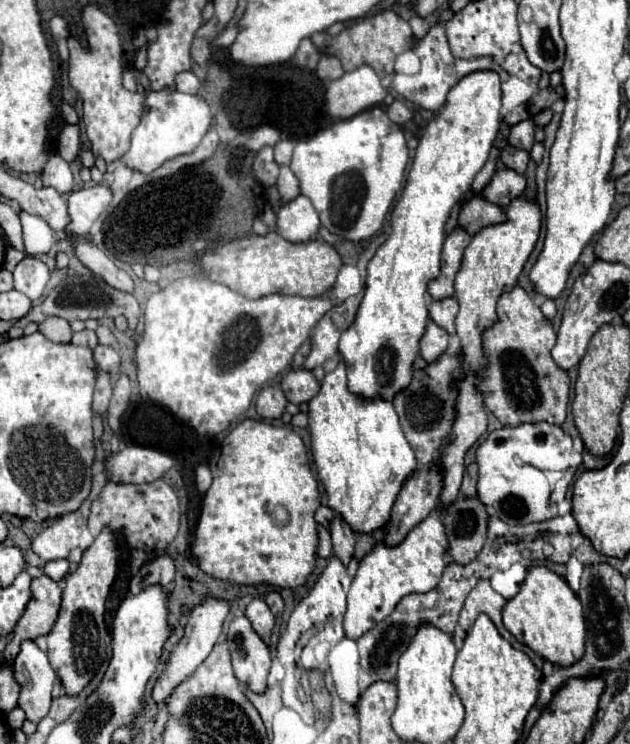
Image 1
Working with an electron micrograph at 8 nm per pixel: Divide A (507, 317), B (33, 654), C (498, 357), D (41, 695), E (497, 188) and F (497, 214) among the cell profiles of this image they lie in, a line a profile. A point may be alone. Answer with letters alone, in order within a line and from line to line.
A C
B D
E
F

